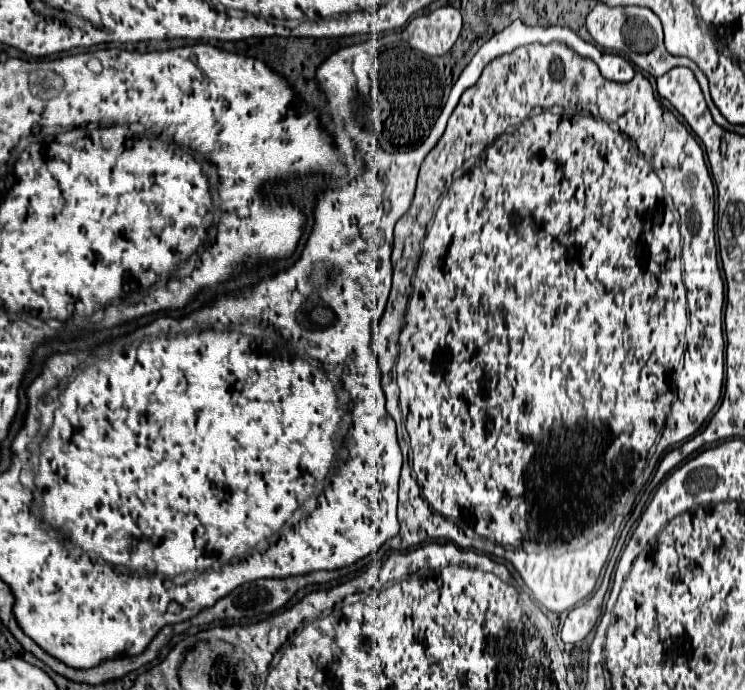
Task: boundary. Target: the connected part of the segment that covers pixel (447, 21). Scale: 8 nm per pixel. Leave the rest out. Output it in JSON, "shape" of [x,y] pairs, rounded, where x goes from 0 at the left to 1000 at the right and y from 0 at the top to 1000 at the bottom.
{"shape":[[[597,9],[579,20],[554,26],[538,52],[552,70],[565,72],[573,81],[592,81],[605,72],[620,38],[619,17],[608,9]]]}

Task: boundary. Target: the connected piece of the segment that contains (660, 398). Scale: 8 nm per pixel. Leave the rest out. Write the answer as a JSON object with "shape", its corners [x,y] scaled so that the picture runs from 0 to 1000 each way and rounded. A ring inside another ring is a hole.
{"shape":[[[756,64],[699,67],[691,75],[670,81],[662,90],[656,90],[643,119],[621,133],[621,142],[608,159],[595,197],[565,238],[554,296],[529,330],[528,357],[530,357],[525,371],[530,388],[528,417],[519,438],[519,449],[503,478],[501,507],[506,513],[509,533],[514,539],[514,557],[528,557],[525,542],[533,525],[533,557],[538,565],[536,588],[544,600],[544,620],[554,652],[557,687],[552,687],[549,652],[541,649],[544,670],[536,696],[536,739],[533,739],[538,768],[536,777],[528,786],[522,786],[522,791],[528,797],[549,797],[560,788],[568,788],[570,783],[603,783],[619,794],[638,794],[640,800],[678,809],[699,832],[705,849],[715,858],[718,870],[726,878],[732,878],[740,887],[766,884],[774,872],[785,870],[796,858],[807,823],[812,820],[817,797],[823,791],[823,780],[831,771],[831,762],[839,754],[839,748],[850,739],[852,719],[860,710],[860,704],[855,701],[860,699],[868,658],[874,646],[882,641],[887,623],[890,632],[877,649],[868,678],[877,678],[877,672],[882,670],[882,664],[887,664],[895,646],[911,643],[925,632],[930,632],[954,603],[957,591],[968,577],[973,532],[970,488],[973,412],[965,390],[960,338],[960,271],[945,232],[945,219],[933,197],[906,171],[906,165],[887,154],[887,148],[879,139],[879,130],[874,128],[871,116],[863,107],[855,104],[847,119],[828,122],[812,116],[793,87],[777,84],[769,72],[761,72],[761,67]],[[898,293],[901,301],[909,304],[909,313],[901,307]],[[554,400],[557,400],[554,409],[557,420],[549,435]],[[898,574],[901,574],[901,594],[895,597],[895,606],[890,612],[887,609],[890,600],[885,600],[887,594],[882,591],[895,591],[893,577]],[[723,748],[734,748],[734,768],[729,768]]]}

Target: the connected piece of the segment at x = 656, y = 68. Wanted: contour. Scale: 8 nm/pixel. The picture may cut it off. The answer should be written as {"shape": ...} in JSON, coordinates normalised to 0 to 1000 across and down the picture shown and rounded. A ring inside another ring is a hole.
{"shape":[[[801,6],[788,29],[785,29],[785,38],[788,38],[788,46],[793,49],[793,55],[809,67],[812,72],[823,72],[823,75],[831,75],[831,78],[839,78],[855,99],[871,104],[874,110],[890,110],[893,104],[898,104],[901,99],[906,96],[922,96],[930,101],[941,130],[944,130],[944,139],[952,136],[952,128],[949,128],[949,113],[941,107],[941,101],[936,99],[933,90],[928,90],[925,84],[909,84],[909,81],[901,81],[895,78],[893,67],[890,67],[890,43],[887,43],[887,32],[885,26],[879,26],[879,20],[868,12],[858,12],[858,9],[844,9],[844,12],[815,12],[809,6]]]}

